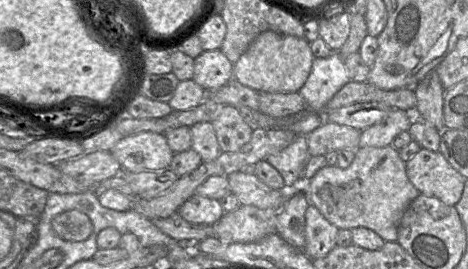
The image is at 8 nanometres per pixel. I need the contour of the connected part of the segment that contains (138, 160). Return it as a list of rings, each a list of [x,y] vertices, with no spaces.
[[[152,131],[123,136],[110,152],[130,172],[167,169],[174,154],[165,134]]]

